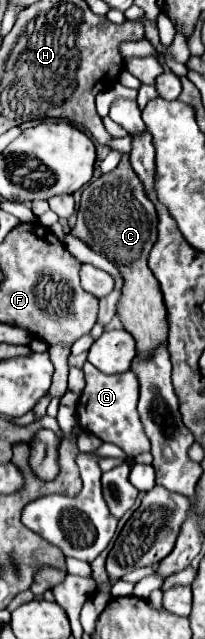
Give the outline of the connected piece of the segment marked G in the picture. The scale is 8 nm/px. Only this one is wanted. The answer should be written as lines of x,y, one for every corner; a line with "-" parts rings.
85,362
85,390
77,404
77,420
83,430
95,434
103,442
111,442
119,446
127,456
137,456
141,452
151,450
151,442
147,440
147,434
143,432
143,424
137,414
137,400
139,400
139,380
133,370
125,374
103,374
93,364

